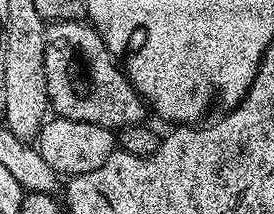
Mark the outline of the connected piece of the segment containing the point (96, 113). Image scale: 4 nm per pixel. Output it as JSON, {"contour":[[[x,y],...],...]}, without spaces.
{"contour":[[[55,21],[46,26],[46,46],[44,47],[44,71],[46,72],[46,86],[48,87],[48,95],[50,96],[50,109],[55,114],[64,119],[76,119],[84,123],[96,123],[105,129],[113,129],[115,131],[128,127],[129,125],[140,125],[147,120],[148,106],[139,93],[134,90],[133,83],[126,76],[123,66],[117,65],[115,54],[111,53],[109,47],[104,43],[104,39],[94,30],[94,26],[82,21]]]}

